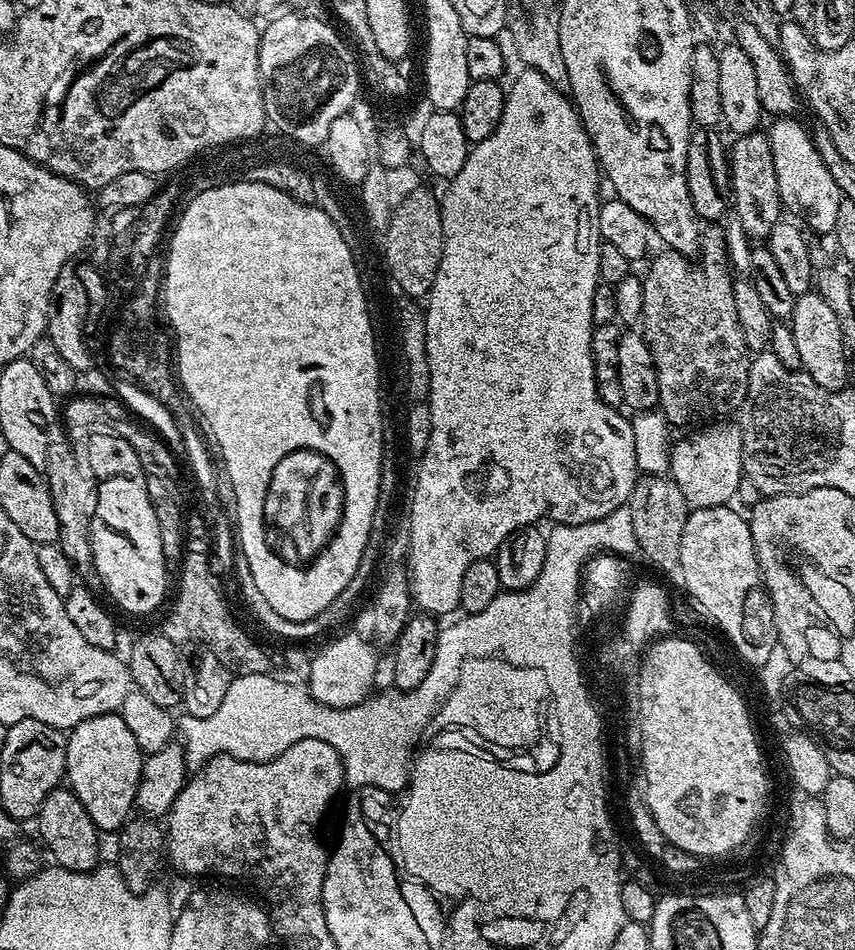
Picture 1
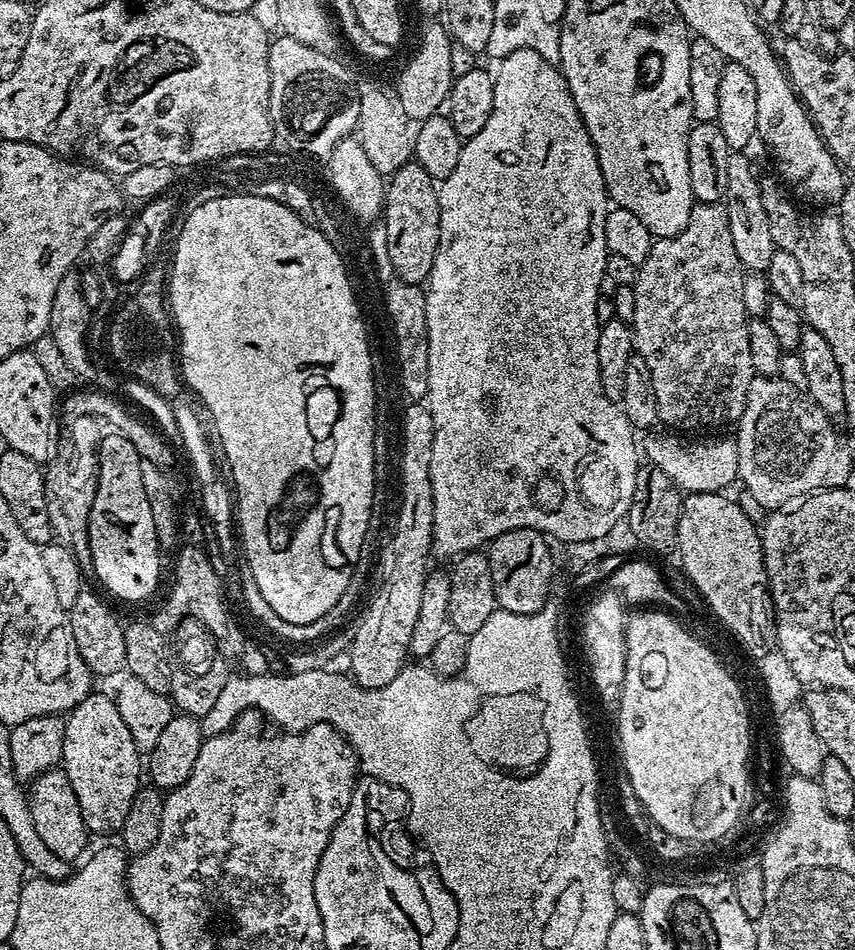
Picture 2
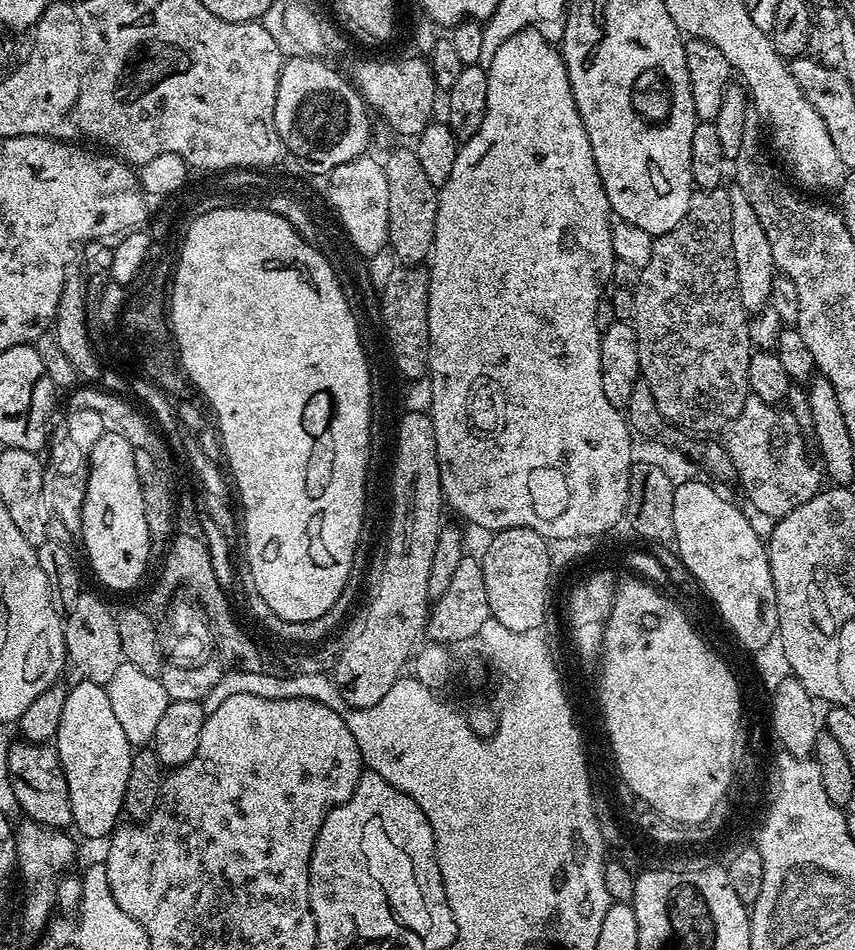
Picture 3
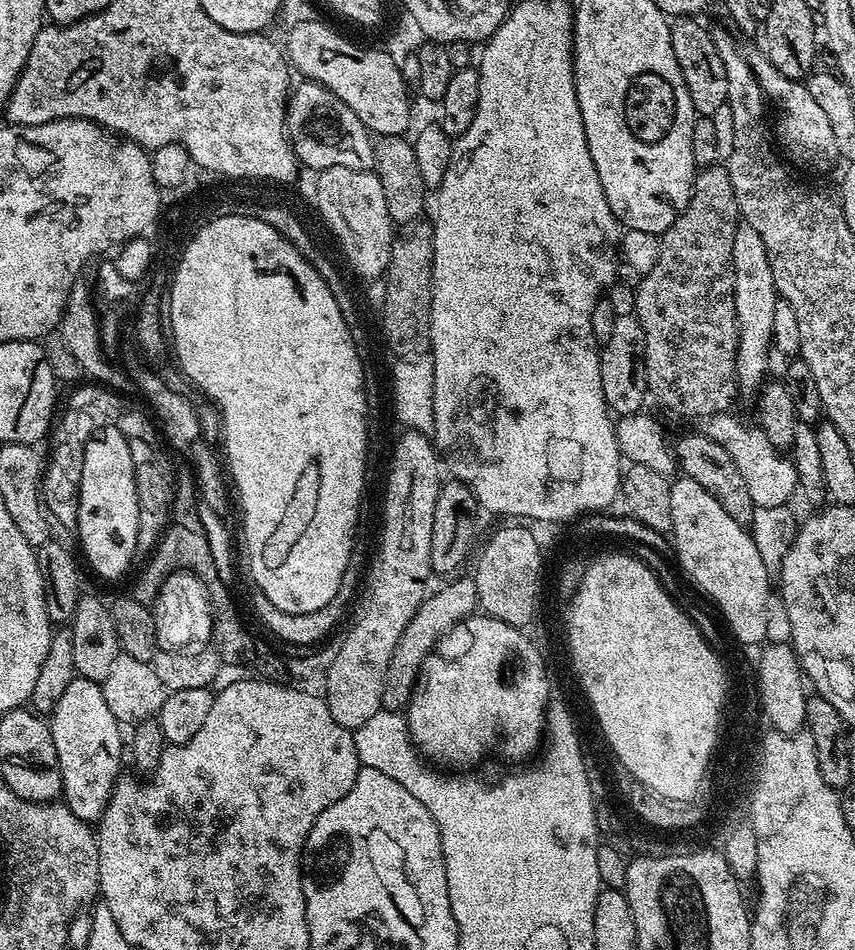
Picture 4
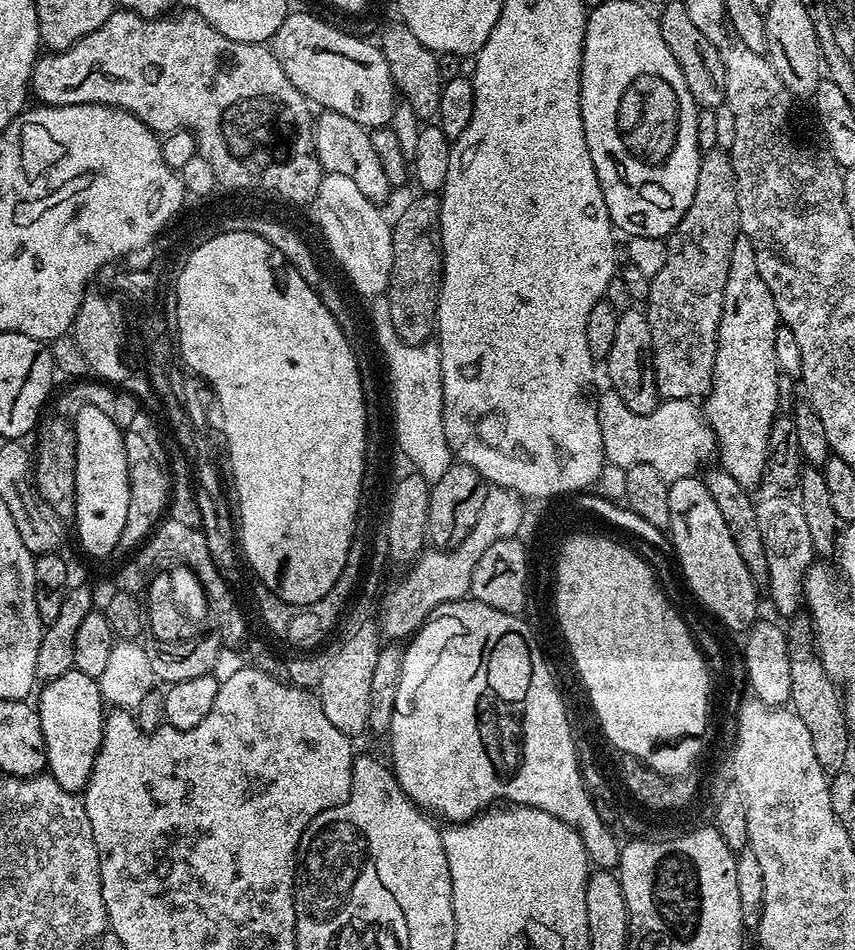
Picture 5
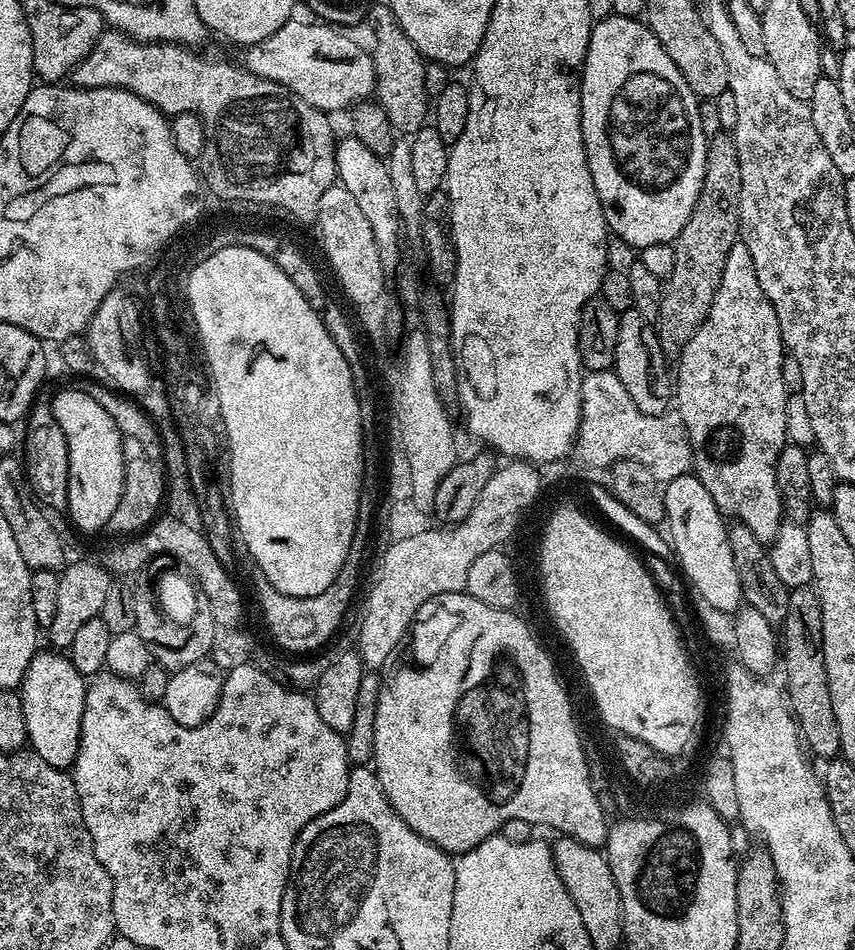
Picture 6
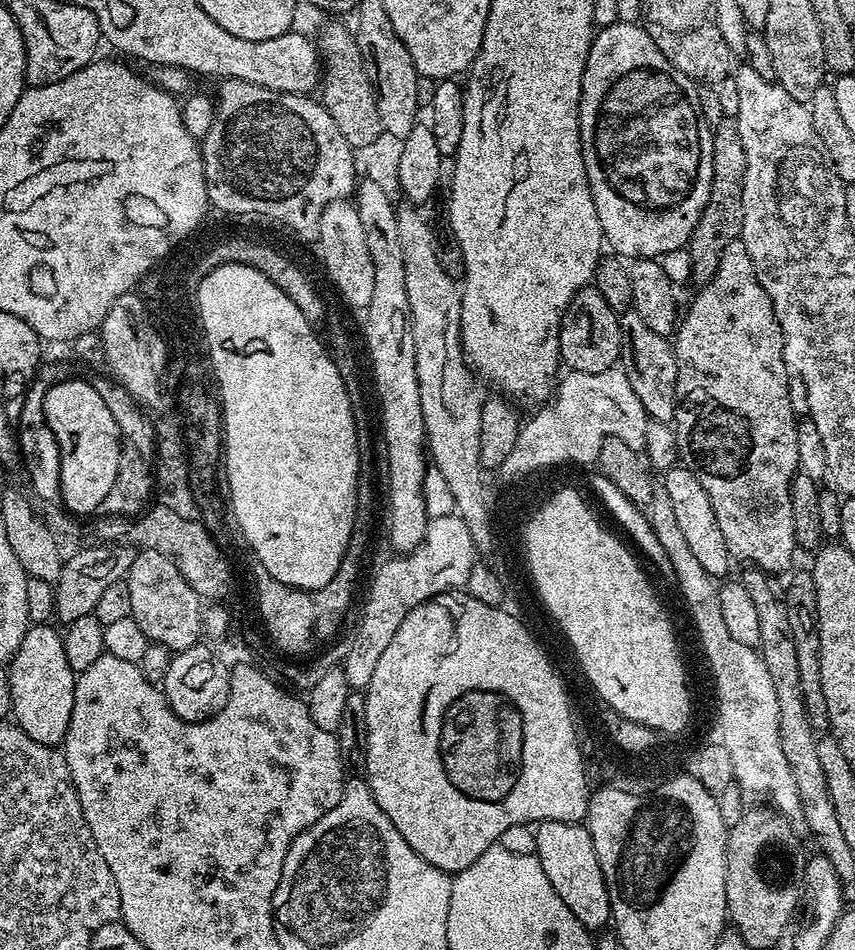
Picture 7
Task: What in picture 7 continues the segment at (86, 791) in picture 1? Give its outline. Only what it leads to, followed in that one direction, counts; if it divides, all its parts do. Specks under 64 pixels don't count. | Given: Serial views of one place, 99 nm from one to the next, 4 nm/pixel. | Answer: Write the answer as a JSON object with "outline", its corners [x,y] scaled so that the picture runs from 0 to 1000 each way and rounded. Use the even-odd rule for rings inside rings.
{"outline":[[[60,656],[37,657],[8,704],[18,761],[27,771],[35,773],[40,781],[70,785],[74,784],[75,774],[82,764],[82,752],[87,747],[90,708],[84,707],[82,697],[77,697],[74,668],[61,660]]]}

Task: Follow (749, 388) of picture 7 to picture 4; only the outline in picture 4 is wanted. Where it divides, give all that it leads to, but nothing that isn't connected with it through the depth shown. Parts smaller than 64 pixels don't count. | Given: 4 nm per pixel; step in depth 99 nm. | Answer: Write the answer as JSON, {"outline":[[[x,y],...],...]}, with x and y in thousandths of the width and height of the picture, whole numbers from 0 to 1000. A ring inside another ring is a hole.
{"outline":[[[867,234],[858,246],[856,268],[858,288],[858,326],[863,335],[863,368],[861,369],[861,399],[864,407],[888,409],[895,403],[898,392],[898,371],[904,369],[903,348],[905,324],[910,317],[905,288],[891,259],[891,248],[882,238]]]}

